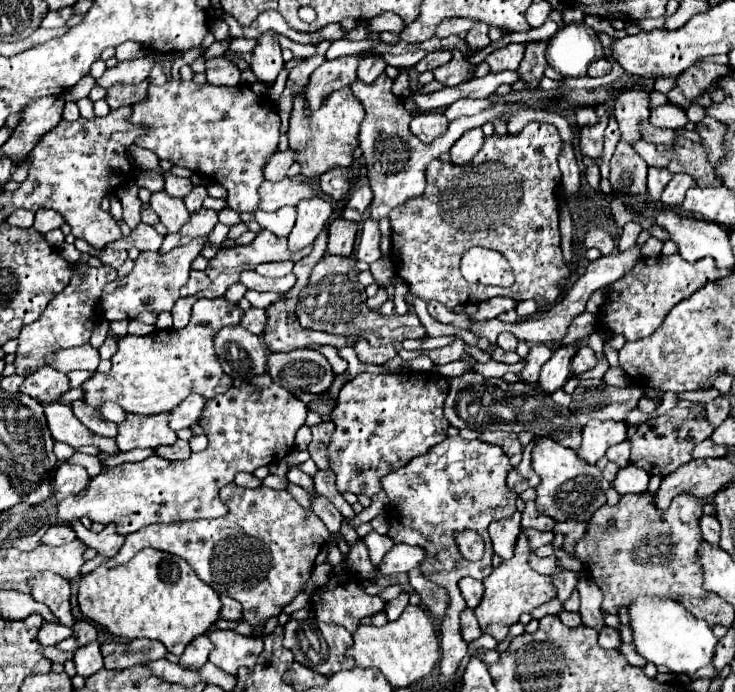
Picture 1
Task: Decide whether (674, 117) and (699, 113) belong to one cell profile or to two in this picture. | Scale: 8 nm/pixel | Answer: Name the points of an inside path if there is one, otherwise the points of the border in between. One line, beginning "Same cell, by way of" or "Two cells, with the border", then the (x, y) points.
Two cells, with the border (676, 105), (678, 108), (681, 108), (686, 113), (686, 116), (688, 117), (689, 121)

